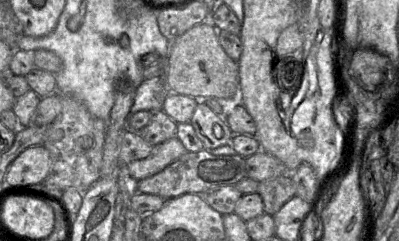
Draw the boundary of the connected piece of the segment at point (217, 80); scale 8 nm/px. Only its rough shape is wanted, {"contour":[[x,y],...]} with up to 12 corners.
{"contour":[[210,21],[169,42],[170,92],[232,99],[238,62]]}

